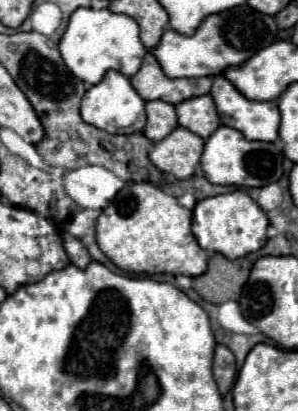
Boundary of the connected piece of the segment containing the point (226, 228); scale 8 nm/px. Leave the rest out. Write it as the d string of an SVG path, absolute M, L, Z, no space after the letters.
M241 190L205 198L193 208L193 234L203 250L219 252L229 260L243 258L249 252L257 252L267 242L267 214L257 206L257 202Z

